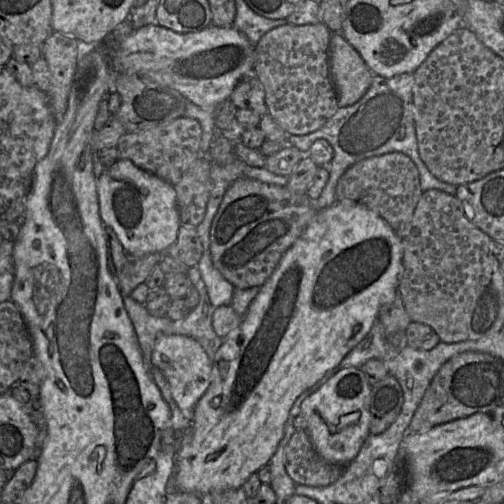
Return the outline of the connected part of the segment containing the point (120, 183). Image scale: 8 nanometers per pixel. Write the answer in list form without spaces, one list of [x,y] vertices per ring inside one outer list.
[[[119,159],[97,179],[99,214],[117,235],[128,254],[167,253],[181,226],[176,191],[167,181],[142,170],[130,160]]]

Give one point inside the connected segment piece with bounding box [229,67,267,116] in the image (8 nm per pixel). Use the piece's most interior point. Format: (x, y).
(249, 93)

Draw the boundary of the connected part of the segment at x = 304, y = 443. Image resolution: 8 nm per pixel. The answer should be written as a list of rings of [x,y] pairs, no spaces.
[[[296,430],[285,447],[285,468],[296,484],[326,487],[342,475],[343,466],[324,460],[307,431]]]

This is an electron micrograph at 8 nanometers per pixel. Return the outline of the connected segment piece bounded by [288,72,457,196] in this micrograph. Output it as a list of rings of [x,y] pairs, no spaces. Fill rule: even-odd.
[[[401,73],[390,78],[373,75],[371,85],[359,101],[351,106],[339,107],[321,128],[312,133],[288,136],[288,144],[308,154],[317,139],[325,139],[330,143],[334,155],[328,164],[328,180],[334,180],[333,192],[336,192],[339,178],[355,163],[374,156],[401,152],[415,163],[423,192],[437,189],[454,196],[457,186],[433,176],[419,155],[414,123],[413,85],[413,73]]]

